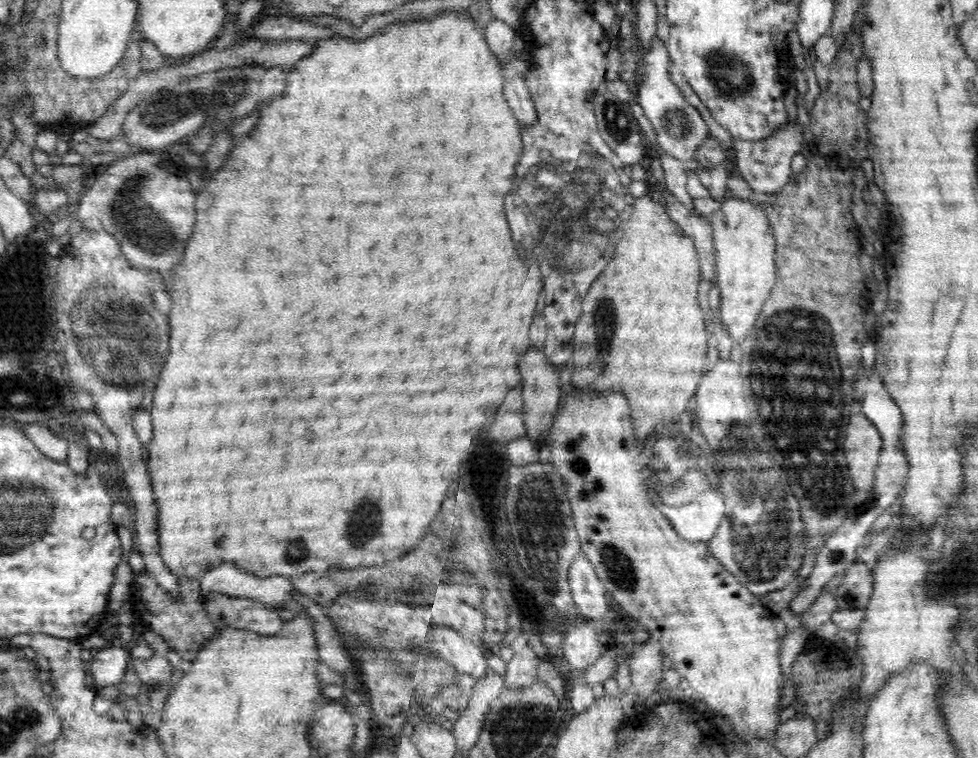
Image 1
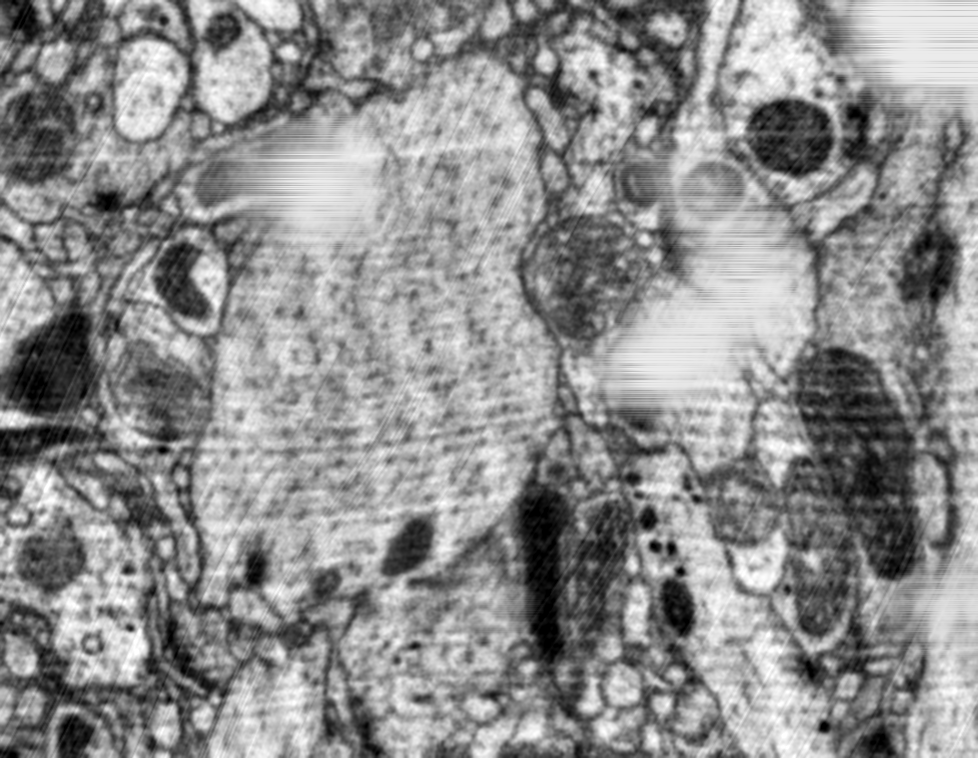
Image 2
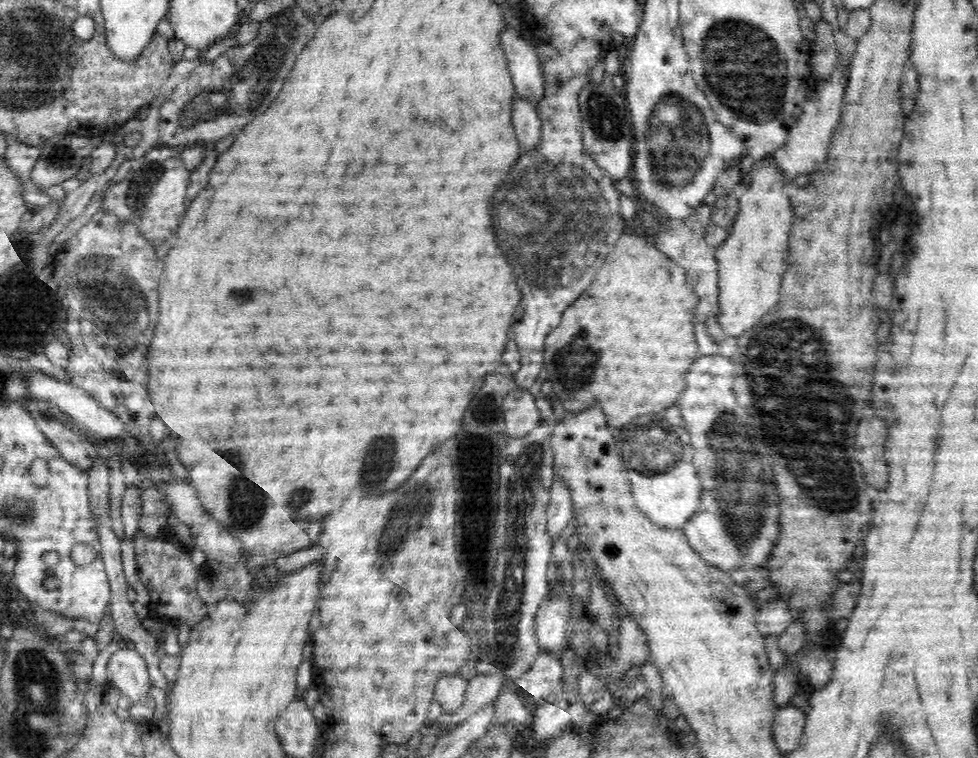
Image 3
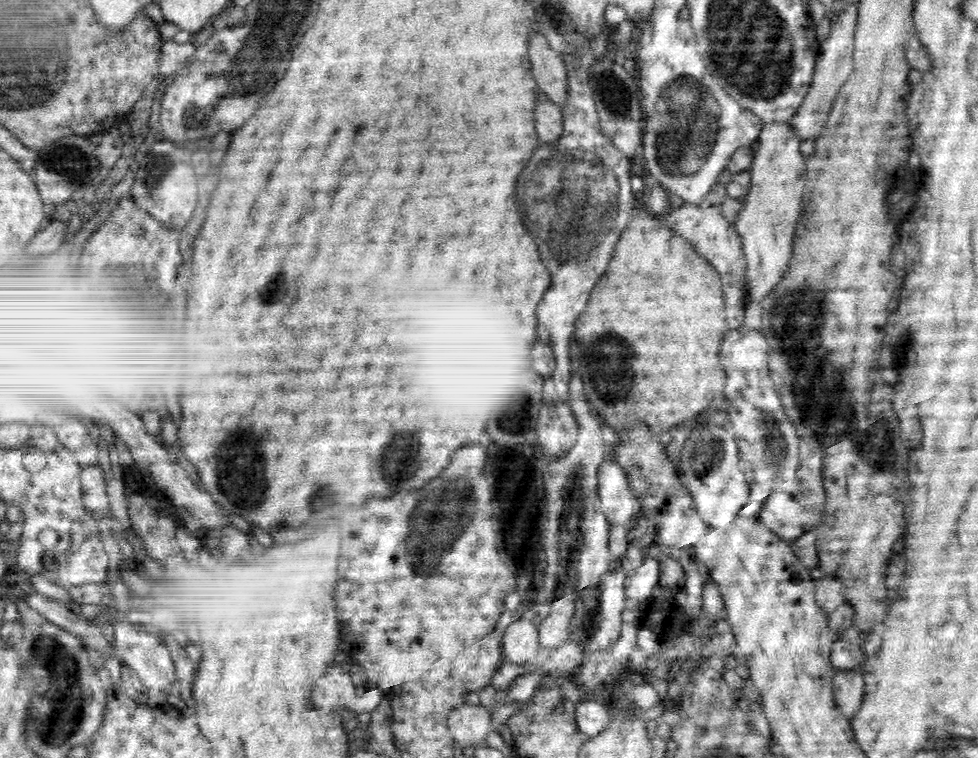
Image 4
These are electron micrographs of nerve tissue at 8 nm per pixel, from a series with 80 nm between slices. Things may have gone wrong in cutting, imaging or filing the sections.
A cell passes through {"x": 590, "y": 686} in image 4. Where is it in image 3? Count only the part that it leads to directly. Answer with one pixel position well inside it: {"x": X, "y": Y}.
{"x": 550, "y": 721}

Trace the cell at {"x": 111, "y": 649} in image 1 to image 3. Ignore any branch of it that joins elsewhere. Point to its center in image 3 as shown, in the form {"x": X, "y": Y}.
{"x": 127, "y": 670}

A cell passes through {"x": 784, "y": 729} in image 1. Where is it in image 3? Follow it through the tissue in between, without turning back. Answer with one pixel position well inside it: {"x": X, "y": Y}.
{"x": 788, "y": 728}

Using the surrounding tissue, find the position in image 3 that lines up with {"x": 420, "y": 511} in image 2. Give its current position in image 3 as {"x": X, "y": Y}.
{"x": 379, "y": 434}

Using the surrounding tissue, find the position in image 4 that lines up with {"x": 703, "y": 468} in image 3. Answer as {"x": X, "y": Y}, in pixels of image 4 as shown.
{"x": 747, "y": 460}

